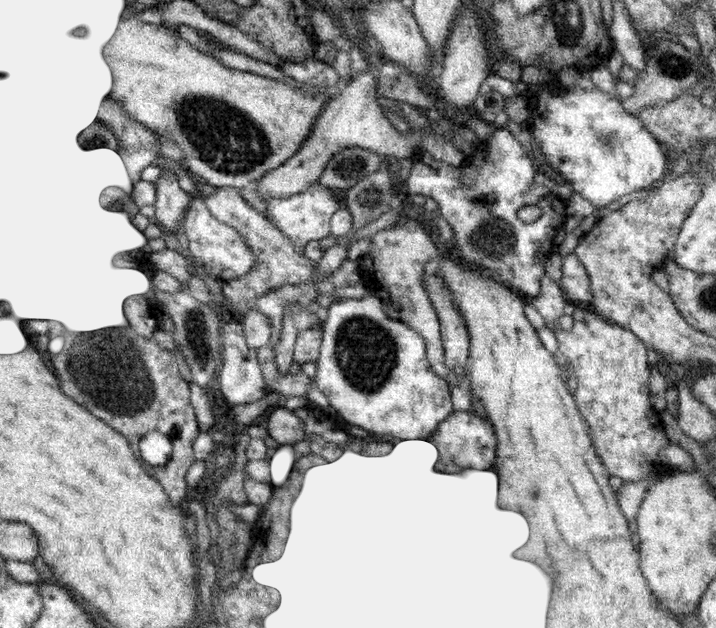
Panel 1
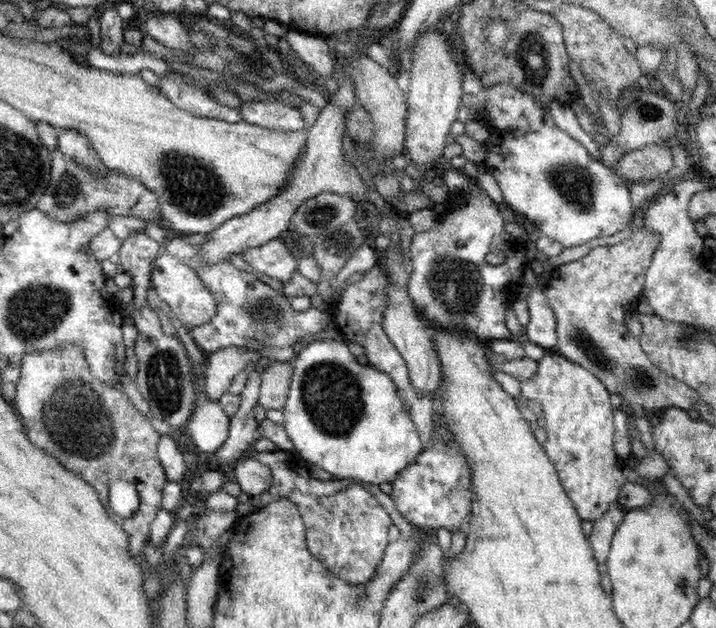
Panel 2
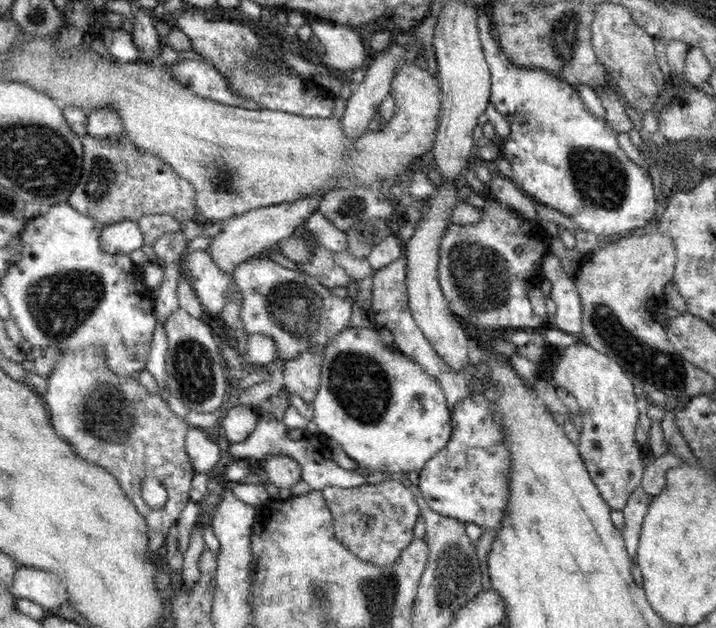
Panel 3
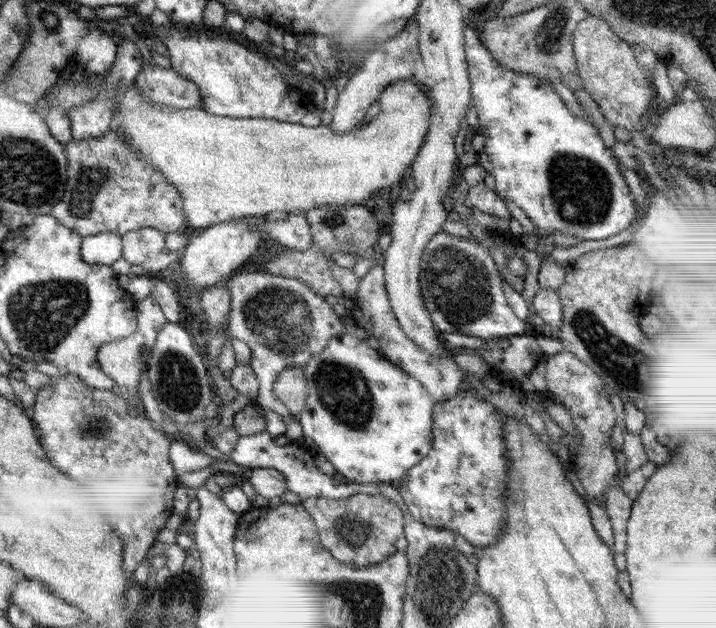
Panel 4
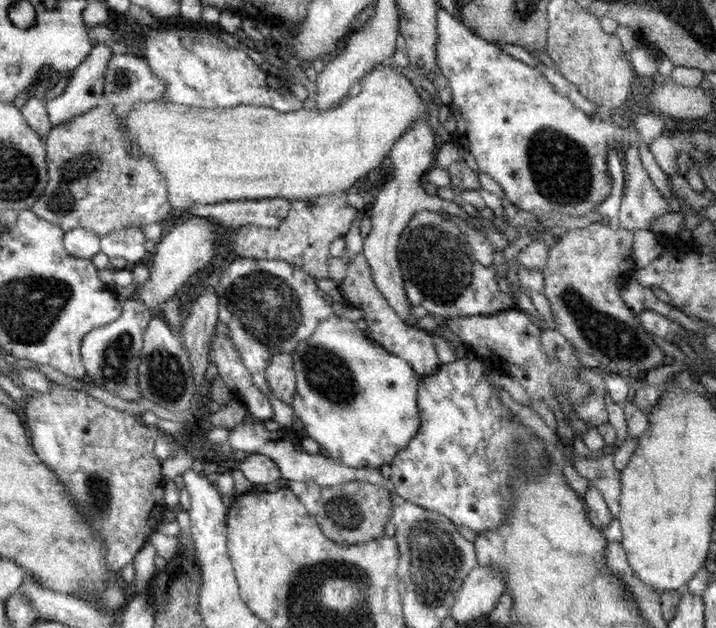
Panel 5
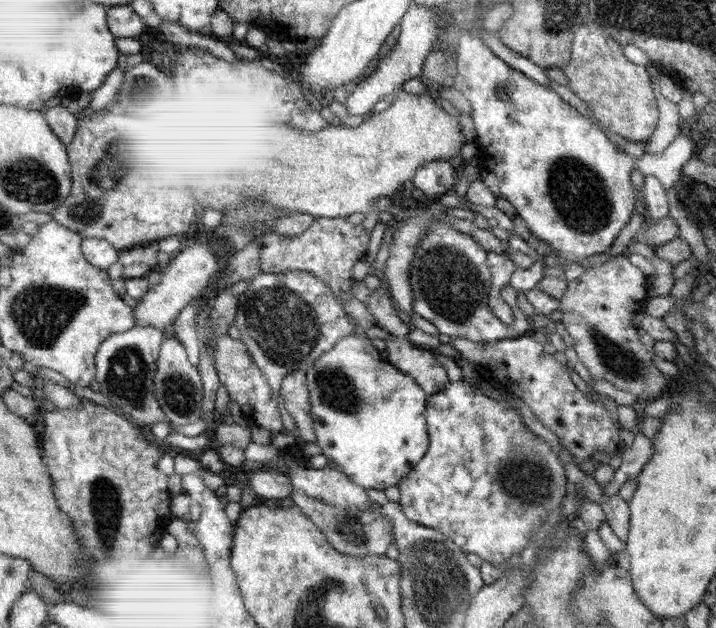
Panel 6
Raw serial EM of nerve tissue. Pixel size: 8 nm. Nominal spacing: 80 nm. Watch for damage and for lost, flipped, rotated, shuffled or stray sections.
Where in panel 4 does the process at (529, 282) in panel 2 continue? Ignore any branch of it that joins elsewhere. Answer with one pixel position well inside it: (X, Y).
(548, 303)

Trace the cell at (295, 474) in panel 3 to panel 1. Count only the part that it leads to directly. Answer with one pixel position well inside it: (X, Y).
(285, 427)

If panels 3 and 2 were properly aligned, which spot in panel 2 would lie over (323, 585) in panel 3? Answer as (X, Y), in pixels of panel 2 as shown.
(295, 595)

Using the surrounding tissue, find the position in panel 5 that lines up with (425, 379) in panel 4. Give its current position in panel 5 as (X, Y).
(412, 359)

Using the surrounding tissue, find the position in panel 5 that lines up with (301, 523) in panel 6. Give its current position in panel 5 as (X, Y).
(293, 507)

